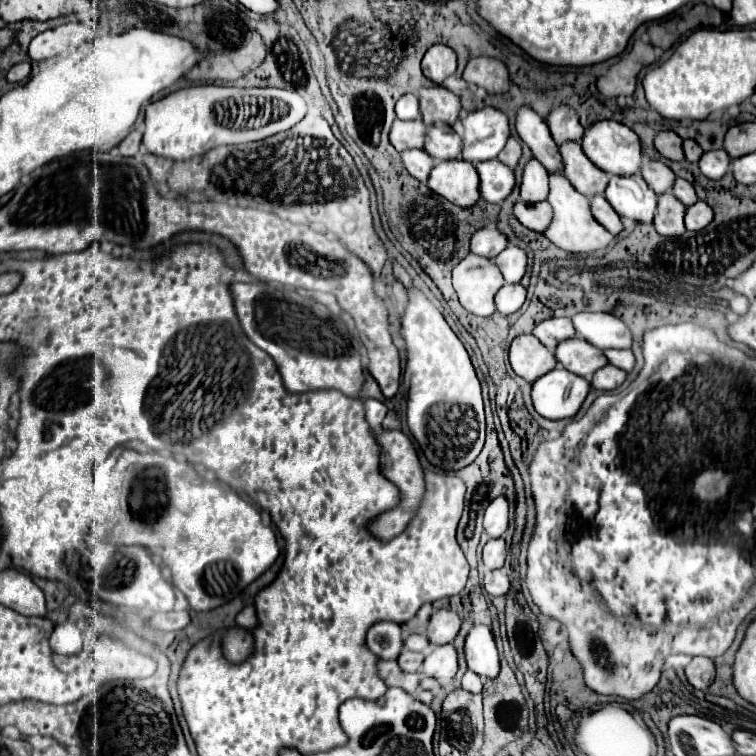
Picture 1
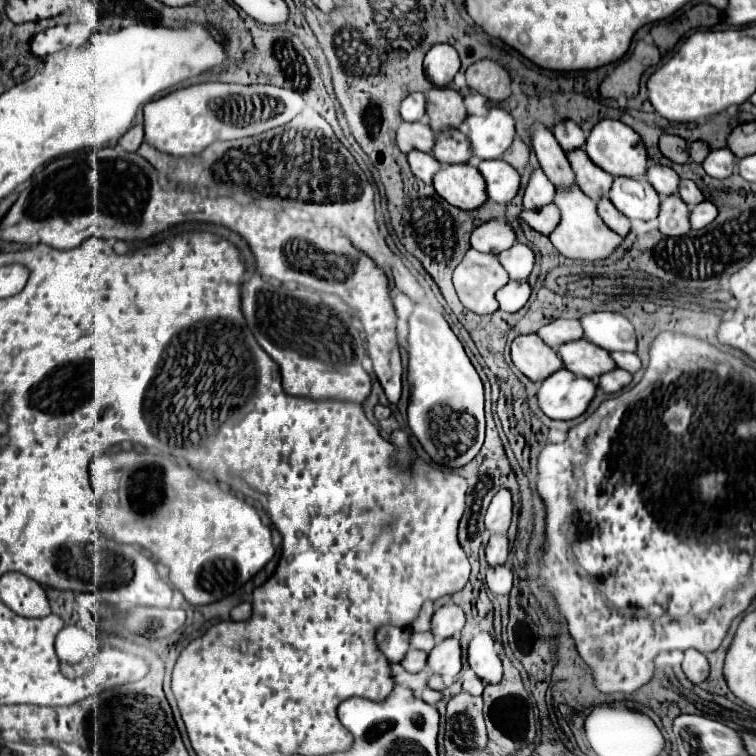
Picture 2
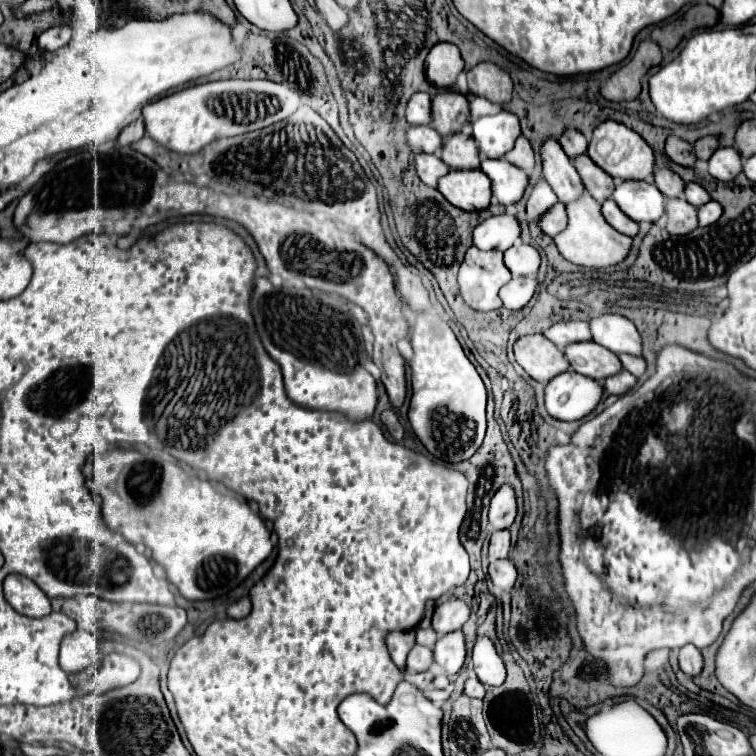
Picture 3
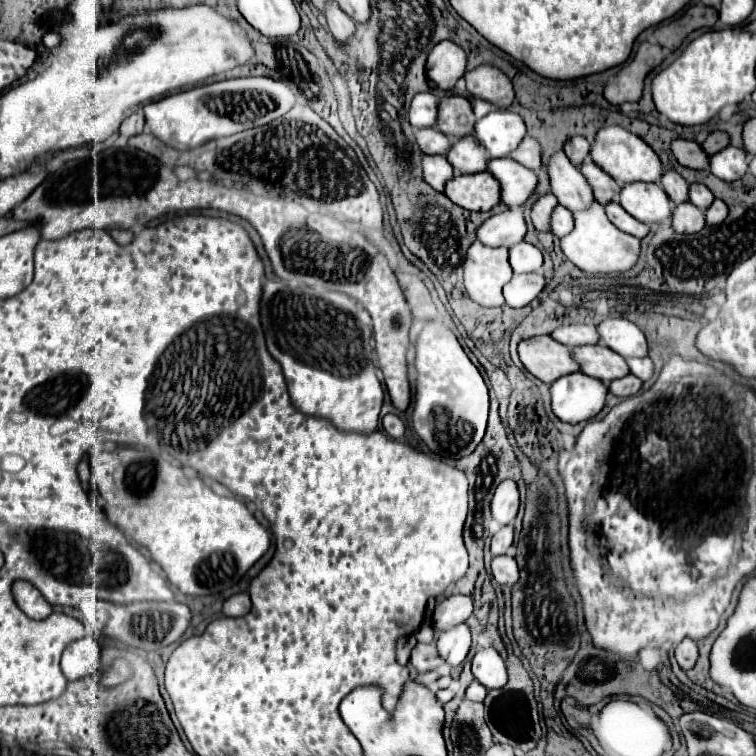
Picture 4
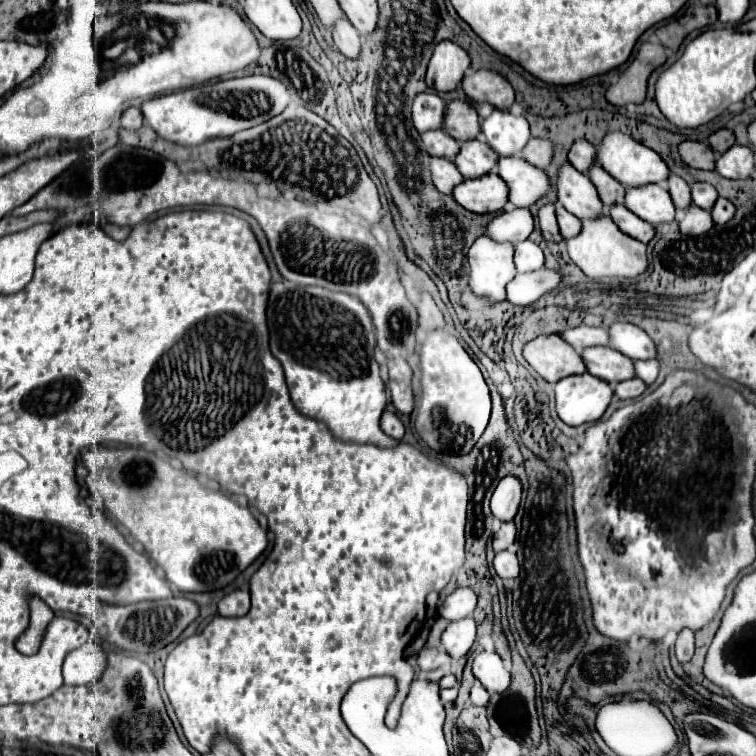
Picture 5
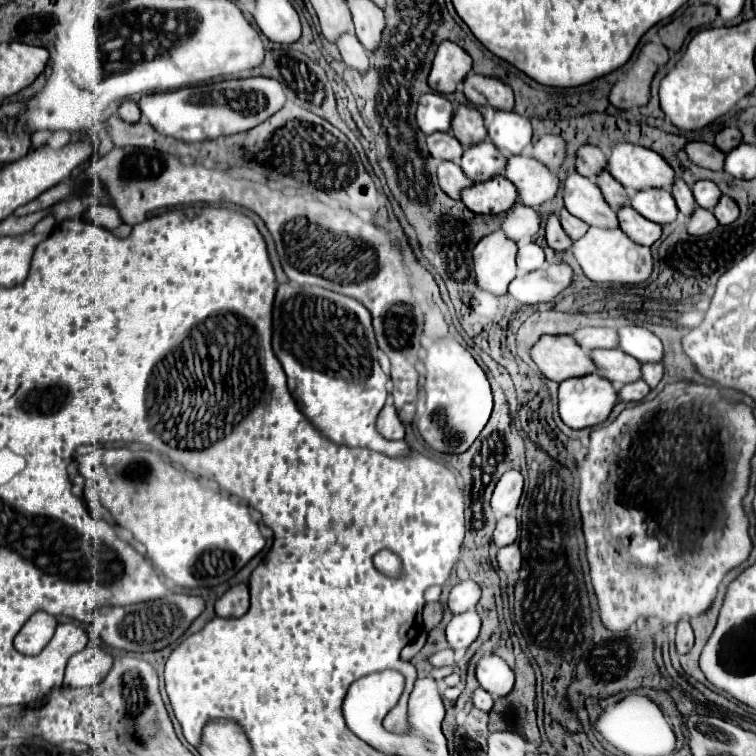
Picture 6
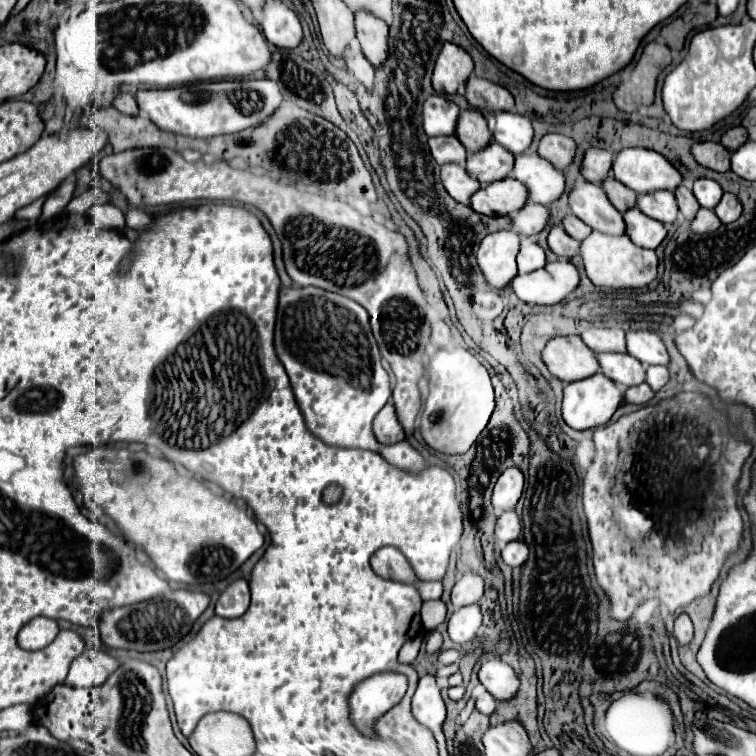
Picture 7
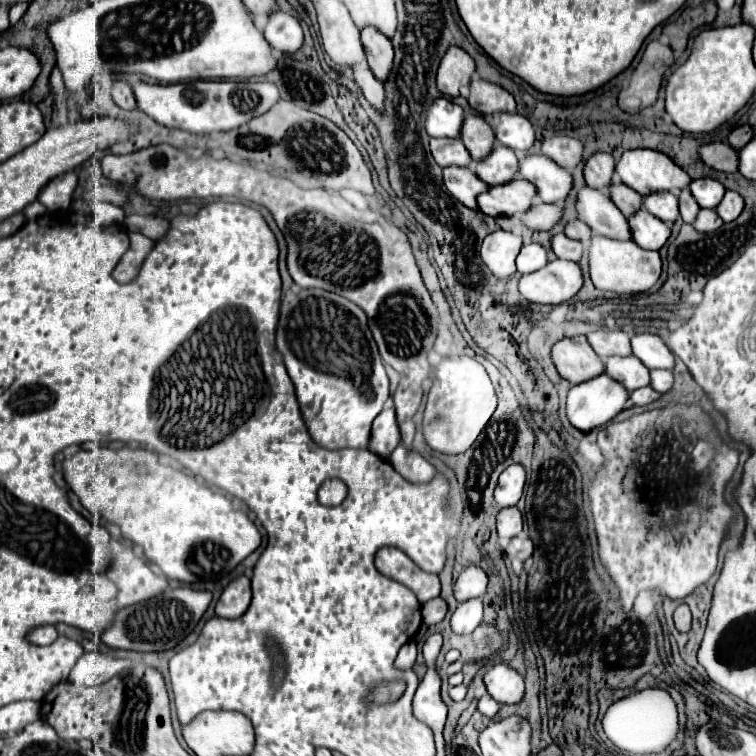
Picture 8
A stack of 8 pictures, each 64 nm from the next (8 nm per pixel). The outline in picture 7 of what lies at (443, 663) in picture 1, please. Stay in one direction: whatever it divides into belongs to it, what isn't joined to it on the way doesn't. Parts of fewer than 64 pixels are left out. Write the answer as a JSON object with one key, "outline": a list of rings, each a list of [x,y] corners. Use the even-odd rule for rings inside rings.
{"outline":[[[478,604],[458,608],[448,620],[448,636],[452,642],[464,646],[478,634],[480,624],[482,624],[482,614]]]}

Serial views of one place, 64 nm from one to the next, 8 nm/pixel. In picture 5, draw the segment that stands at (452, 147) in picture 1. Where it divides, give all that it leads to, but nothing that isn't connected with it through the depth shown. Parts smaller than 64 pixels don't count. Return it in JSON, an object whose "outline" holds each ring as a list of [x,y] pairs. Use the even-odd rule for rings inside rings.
{"outline":[[[480,138],[462,142],[458,154],[454,156],[454,164],[456,168],[460,168],[460,174],[464,178],[484,176],[496,168],[496,160],[498,160],[496,154],[492,154],[490,150],[492,148],[488,148],[488,144]]]}

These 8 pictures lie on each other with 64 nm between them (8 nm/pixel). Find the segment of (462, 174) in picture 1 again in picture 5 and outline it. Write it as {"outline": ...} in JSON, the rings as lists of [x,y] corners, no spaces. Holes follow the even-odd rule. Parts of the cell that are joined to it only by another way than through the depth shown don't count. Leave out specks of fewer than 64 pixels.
{"outline":[[[494,172],[484,174],[480,178],[462,180],[452,190],[452,198],[458,204],[462,204],[466,210],[476,214],[502,210],[506,204],[506,196],[508,196],[508,188],[504,180],[500,180],[500,176],[496,176]]]}

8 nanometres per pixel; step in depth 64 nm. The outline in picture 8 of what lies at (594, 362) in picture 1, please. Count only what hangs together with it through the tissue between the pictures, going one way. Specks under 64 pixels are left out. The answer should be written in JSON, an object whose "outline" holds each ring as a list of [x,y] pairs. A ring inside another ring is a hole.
{"outline":[[[610,356],[606,358],[604,364],[606,364],[606,374],[616,382],[620,382],[622,386],[626,386],[628,392],[650,384],[648,376],[650,370],[644,364],[640,364],[636,356]]]}

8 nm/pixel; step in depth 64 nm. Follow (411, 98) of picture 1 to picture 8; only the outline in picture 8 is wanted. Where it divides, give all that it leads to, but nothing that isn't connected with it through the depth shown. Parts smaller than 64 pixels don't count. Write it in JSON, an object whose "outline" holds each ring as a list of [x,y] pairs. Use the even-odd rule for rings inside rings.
{"outline":[[[440,96],[428,108],[426,132],[428,132],[428,136],[436,136],[436,138],[442,138],[442,136],[458,138],[462,120],[464,120],[462,108],[458,104],[454,104],[452,100]]]}

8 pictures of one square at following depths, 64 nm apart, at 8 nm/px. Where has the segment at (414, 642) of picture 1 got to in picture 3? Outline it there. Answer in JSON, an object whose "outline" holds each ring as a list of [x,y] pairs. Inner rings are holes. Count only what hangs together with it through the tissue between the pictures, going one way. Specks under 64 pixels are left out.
{"outline":[[[418,628],[418,630],[416,630],[416,644],[434,648],[436,640],[438,640],[438,634],[436,634],[432,628],[428,628],[428,630],[420,630],[420,628]]]}

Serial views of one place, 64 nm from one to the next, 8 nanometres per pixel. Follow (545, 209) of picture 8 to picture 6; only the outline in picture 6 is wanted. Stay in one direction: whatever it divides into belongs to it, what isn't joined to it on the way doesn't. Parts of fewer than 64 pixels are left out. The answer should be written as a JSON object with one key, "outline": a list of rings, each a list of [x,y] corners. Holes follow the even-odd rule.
{"outline":[[[516,204],[500,222],[500,230],[514,242],[522,240],[524,236],[532,238],[538,232],[538,226],[540,226],[540,218],[536,210],[522,204]]]}

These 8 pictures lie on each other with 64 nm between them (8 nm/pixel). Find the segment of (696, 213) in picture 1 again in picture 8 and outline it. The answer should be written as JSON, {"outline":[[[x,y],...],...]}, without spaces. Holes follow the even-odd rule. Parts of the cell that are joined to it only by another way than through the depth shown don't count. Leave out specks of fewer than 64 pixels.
{"outline":[[[728,190],[728,192],[724,194],[724,198],[722,198],[722,202],[716,206],[716,212],[718,212],[718,216],[720,216],[724,222],[732,222],[732,220],[736,220],[736,218],[740,216],[742,208],[744,208],[742,196],[740,196],[738,192]]]}

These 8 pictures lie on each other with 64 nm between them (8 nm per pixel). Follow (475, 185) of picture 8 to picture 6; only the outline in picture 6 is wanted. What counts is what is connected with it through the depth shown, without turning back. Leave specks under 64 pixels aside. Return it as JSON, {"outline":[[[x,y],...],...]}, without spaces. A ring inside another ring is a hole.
{"outline":[[[440,162],[436,174],[438,174],[440,188],[450,198],[456,198],[456,200],[460,200],[460,188],[466,188],[468,184],[472,184],[472,180],[468,180],[460,170],[460,166],[456,166],[454,162]]]}

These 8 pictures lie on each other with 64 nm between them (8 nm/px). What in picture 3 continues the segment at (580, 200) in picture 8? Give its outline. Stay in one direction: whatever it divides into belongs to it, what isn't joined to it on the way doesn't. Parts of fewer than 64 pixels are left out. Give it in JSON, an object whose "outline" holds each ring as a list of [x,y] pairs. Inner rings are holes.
{"outline":[[[546,138],[540,144],[540,156],[542,156],[542,174],[546,182],[552,186],[560,202],[576,200],[576,196],[584,194],[582,180],[572,166],[572,160],[564,154],[558,140]]]}

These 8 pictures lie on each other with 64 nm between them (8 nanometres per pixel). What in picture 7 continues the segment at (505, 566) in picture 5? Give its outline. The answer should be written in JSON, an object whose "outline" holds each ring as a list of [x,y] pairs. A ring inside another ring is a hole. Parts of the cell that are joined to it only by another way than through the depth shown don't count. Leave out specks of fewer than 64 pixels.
{"outline":[[[514,540],[500,554],[502,554],[504,564],[508,564],[510,568],[520,568],[524,560],[528,558],[528,548],[522,544],[522,540]]]}

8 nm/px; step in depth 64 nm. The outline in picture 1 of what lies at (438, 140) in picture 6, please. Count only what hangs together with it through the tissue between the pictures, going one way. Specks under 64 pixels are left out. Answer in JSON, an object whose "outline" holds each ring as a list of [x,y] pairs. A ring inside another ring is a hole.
{"outline":[[[394,120],[390,128],[390,144],[402,152],[406,148],[422,148],[424,144],[424,130],[426,126],[420,120],[404,122],[404,120]]]}

